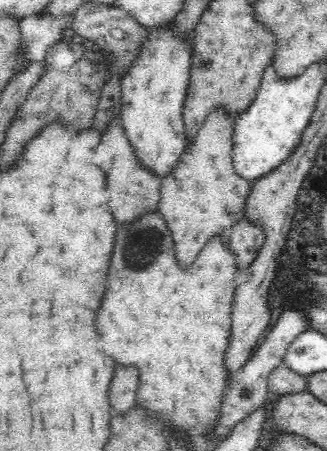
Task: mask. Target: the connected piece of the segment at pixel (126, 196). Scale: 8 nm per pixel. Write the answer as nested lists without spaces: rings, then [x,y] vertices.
[[[120,111],[112,126],[101,135],[97,147],[98,159],[101,157],[101,167],[107,175],[107,193],[109,193],[109,209],[113,209],[113,217],[117,217],[117,225],[121,221],[133,221],[133,217],[141,217],[141,213],[153,213],[160,200],[161,178],[147,170],[133,152],[120,121]]]

